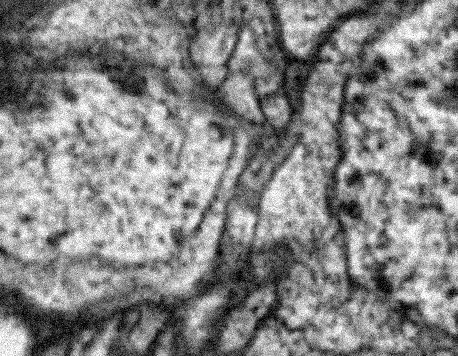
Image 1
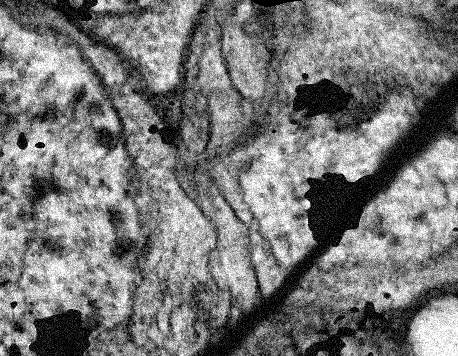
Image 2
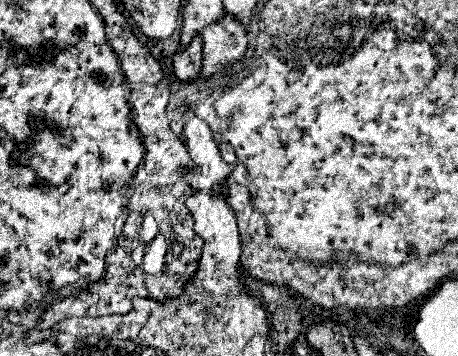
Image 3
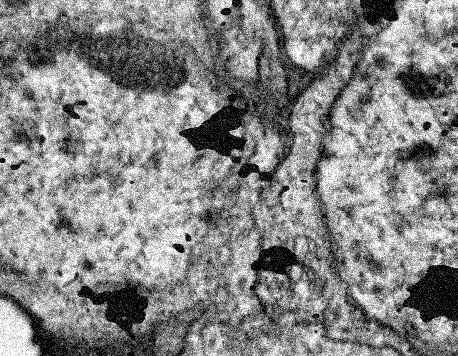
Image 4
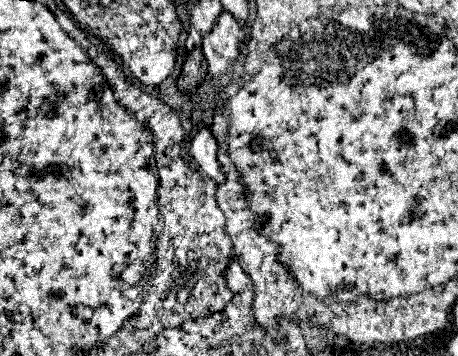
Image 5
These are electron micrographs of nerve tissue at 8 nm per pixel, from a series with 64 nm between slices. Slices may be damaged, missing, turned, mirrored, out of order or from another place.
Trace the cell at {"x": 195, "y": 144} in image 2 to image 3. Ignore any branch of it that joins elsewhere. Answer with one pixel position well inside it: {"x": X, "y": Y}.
{"x": 186, "y": 62}

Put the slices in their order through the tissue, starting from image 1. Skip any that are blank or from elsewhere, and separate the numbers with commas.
1, 2, 3, 4, 5

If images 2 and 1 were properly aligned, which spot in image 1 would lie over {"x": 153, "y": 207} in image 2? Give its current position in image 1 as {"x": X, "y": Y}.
{"x": 319, "y": 170}

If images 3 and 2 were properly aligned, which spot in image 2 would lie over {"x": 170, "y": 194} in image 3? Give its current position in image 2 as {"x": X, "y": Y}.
{"x": 191, "y": 260}

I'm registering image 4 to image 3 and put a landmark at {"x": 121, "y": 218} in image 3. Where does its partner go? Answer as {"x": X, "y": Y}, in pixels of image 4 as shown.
{"x": 336, "y": 245}

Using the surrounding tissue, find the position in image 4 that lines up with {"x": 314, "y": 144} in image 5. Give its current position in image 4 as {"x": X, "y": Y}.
{"x": 158, "y": 144}

